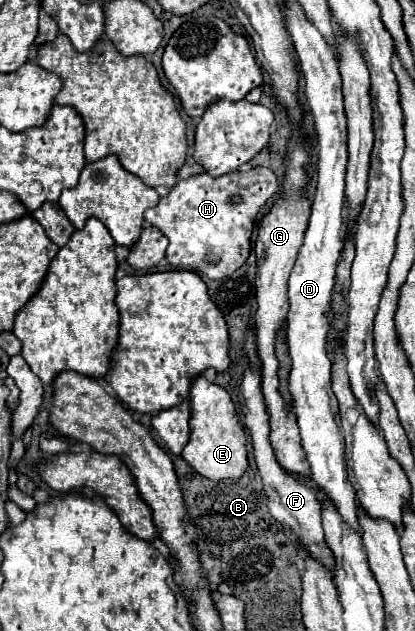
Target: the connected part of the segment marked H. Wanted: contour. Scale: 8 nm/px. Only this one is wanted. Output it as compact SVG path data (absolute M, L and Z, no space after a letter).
M251 168L249 172L231 172L219 178L201 172L189 176L187 180L177 180L177 184L169 190L169 194L163 196L155 208L149 208L145 212L145 222L155 226L169 238L169 248L165 252L165 258L169 260L171 266L193 270L211 280L219 280L233 274L247 260L257 214L277 190L279 190L277 176L269 168Z

